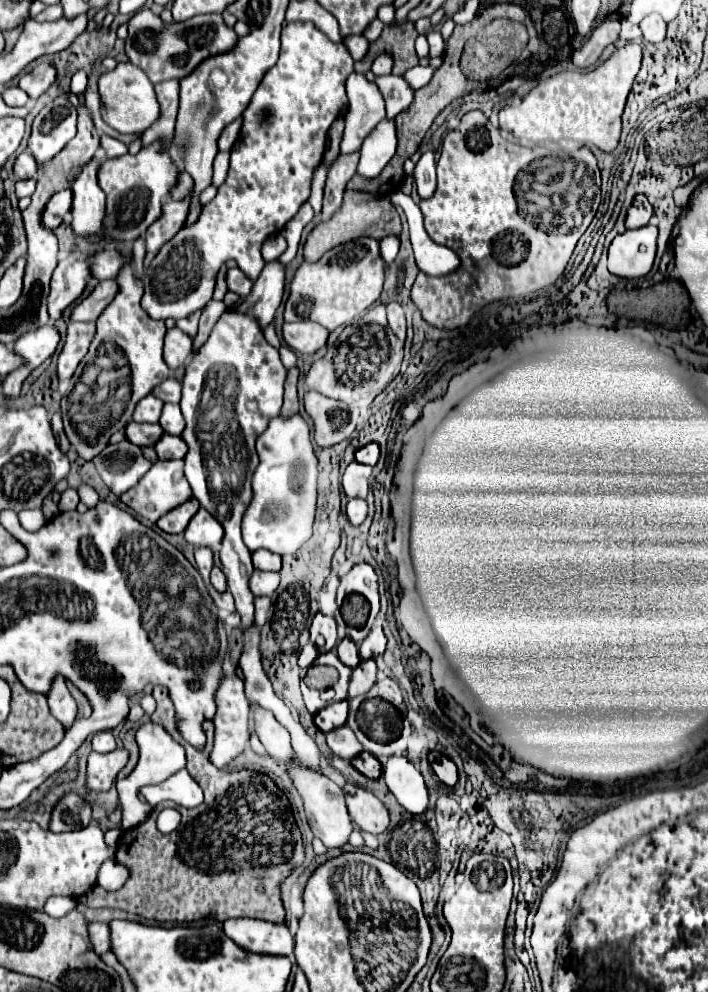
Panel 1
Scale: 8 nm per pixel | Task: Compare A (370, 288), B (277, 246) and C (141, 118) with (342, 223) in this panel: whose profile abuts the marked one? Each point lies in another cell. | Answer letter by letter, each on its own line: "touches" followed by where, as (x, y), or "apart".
A: touches (340, 244)
B: apart
C: apart

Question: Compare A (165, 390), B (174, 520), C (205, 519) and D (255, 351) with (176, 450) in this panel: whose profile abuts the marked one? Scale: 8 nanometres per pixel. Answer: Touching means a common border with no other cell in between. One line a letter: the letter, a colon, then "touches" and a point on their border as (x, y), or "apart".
A: apart
B: apart
C: apart
D: touches (186, 445)

